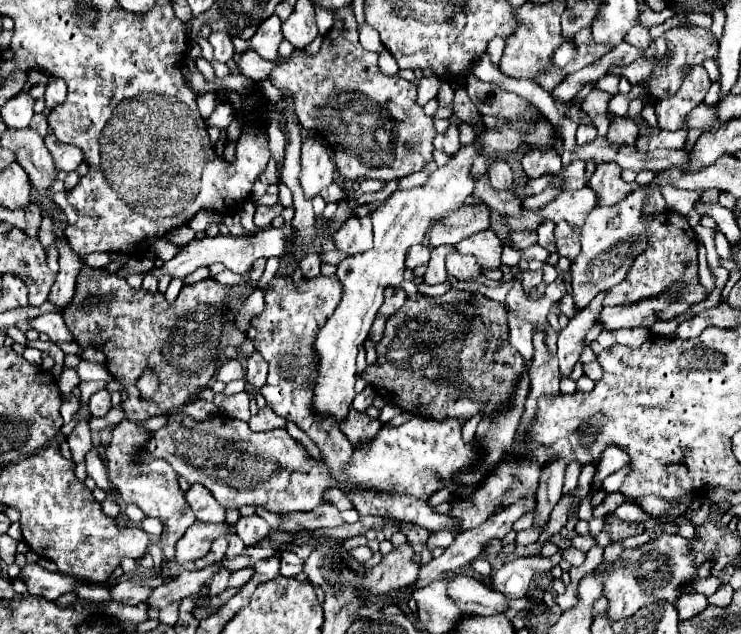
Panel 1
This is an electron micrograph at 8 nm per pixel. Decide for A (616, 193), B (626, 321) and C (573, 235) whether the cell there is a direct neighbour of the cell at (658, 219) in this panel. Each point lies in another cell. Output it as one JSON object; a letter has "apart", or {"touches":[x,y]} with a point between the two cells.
{"A":"apart","B":{"touches":[636,302]},"C":"apart"}

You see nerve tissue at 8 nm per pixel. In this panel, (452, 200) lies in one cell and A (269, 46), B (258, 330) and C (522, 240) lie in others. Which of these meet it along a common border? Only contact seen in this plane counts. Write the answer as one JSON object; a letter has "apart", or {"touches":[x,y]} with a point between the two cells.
{"A":"apart","B":{"touches":[330,314]},"C":"apart"}

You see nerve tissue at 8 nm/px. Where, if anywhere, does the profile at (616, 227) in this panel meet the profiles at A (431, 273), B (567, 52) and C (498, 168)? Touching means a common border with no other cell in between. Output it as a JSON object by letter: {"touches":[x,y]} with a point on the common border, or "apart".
{"A":"apart","B":"apart","C":"apart"}

